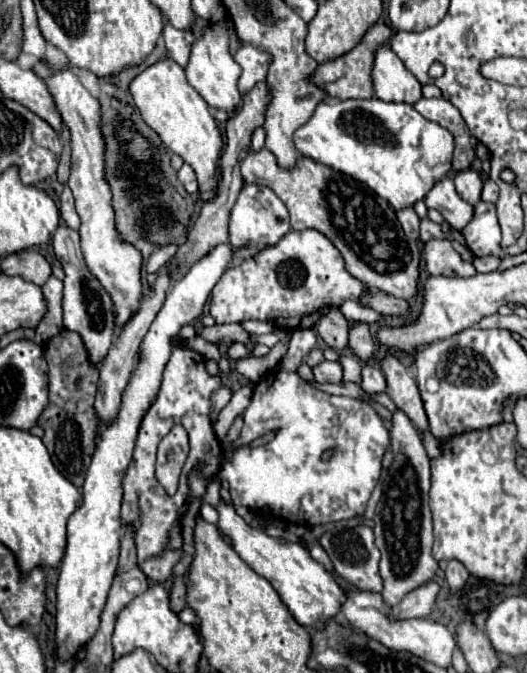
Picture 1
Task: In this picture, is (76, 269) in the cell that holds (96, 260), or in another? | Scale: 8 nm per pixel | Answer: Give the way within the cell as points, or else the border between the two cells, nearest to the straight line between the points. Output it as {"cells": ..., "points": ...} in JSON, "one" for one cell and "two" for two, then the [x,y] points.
{"cells":"two","points":[[79,230],[80,244],[85,263],[89,271],[97,277],[113,300],[114,320],[117,329]]}

